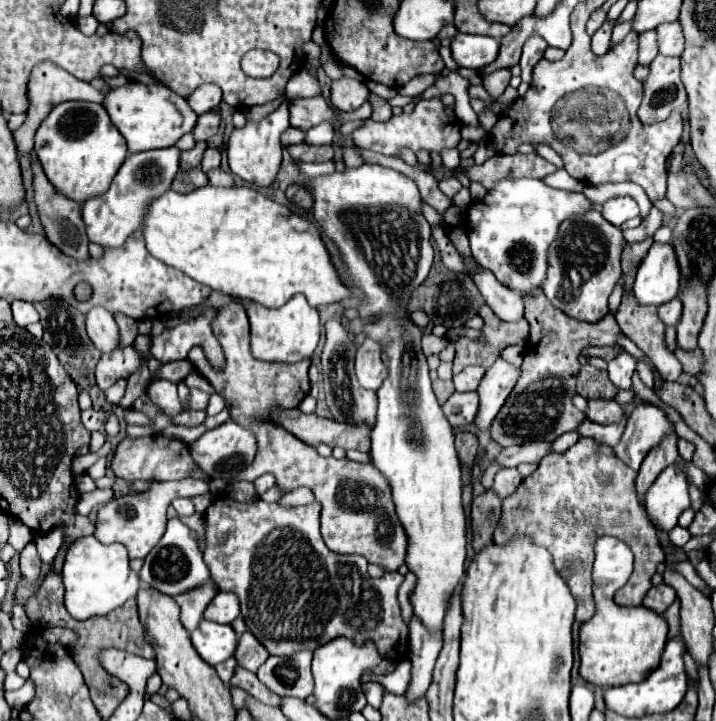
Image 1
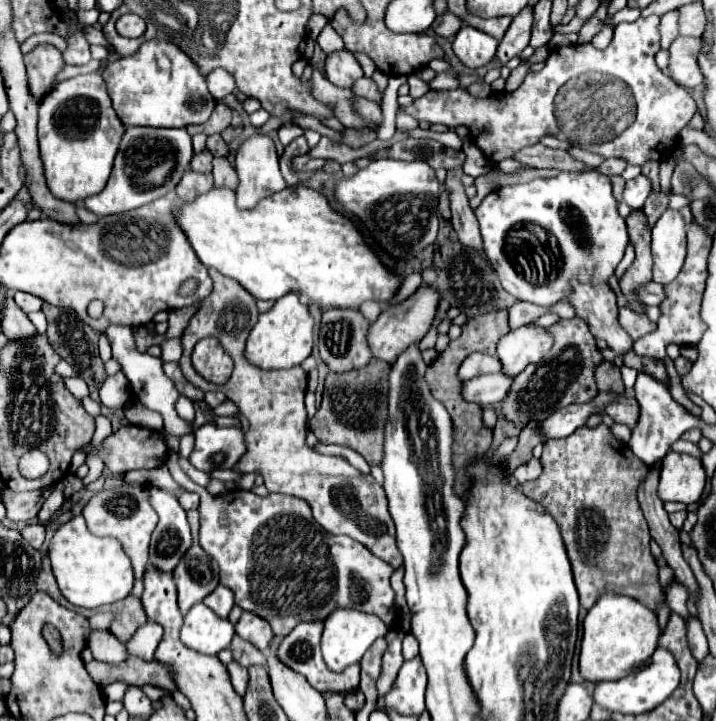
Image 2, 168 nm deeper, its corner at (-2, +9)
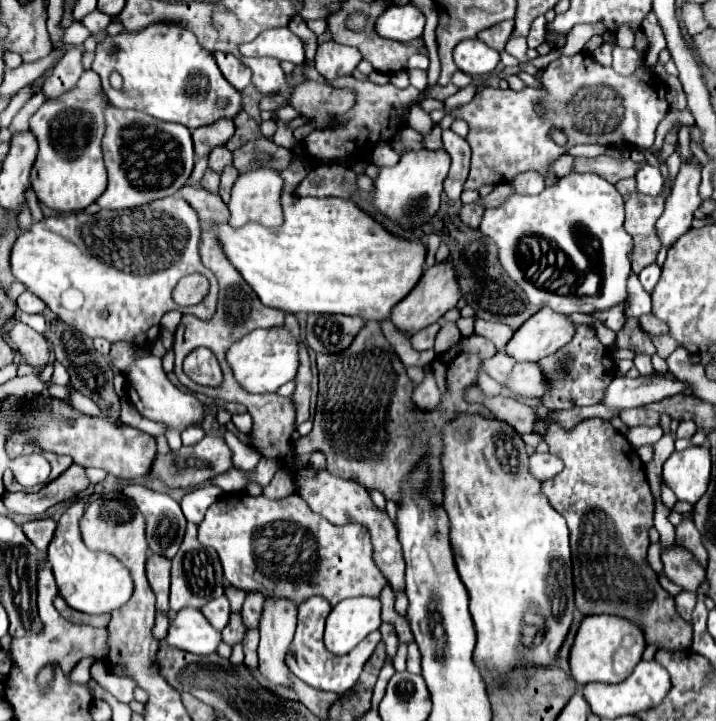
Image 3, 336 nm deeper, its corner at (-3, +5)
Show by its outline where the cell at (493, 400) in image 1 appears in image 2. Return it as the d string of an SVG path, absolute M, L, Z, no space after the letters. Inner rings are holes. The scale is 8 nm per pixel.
M525 324L505 334L497 344L497 356L503 364L503 372L517 376L531 362L539 362L547 350L551 350L553 338L547 328Z

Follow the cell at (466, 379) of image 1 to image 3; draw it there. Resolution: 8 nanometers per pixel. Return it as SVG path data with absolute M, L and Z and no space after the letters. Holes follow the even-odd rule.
M500 350L496 356L482 360L482 370L490 378L494 378L496 382L504 382L504 378L510 374L510 370L512 370L514 364L516 362L512 362L512 358L508 354L504 354L504 350Z

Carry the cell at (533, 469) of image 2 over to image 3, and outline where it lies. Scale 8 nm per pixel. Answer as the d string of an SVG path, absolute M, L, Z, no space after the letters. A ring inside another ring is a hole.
M532 454L530 456L530 474L540 482L556 476L562 470L560 458L552 454Z

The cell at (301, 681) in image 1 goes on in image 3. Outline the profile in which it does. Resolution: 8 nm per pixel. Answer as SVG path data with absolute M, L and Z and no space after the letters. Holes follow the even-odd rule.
M318 596L310 598L308 602L304 602L304 606L298 608L298 628L296 628L292 646L288 650L288 668L292 670L294 676L298 676L308 686L326 690L326 692L336 692L342 696L346 690L350 690L358 682L358 678L364 670L364 664L368 662L368 658L372 656L374 648L380 642L380 632L376 630L370 636L366 636L366 640L360 642L360 646L356 646L356 650L352 650L346 656L328 654L328 650L324 648L324 642L322 642L324 620L328 614L330 614L328 602L324 602L324 598L318 598Z

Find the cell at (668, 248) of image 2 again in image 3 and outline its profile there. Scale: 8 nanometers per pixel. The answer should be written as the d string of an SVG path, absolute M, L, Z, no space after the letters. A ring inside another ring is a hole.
M682 164L672 192L666 198L666 208L662 216L656 222L660 244L670 250L682 234L690 230L694 210L700 206L698 196L698 184L700 184L700 164Z

